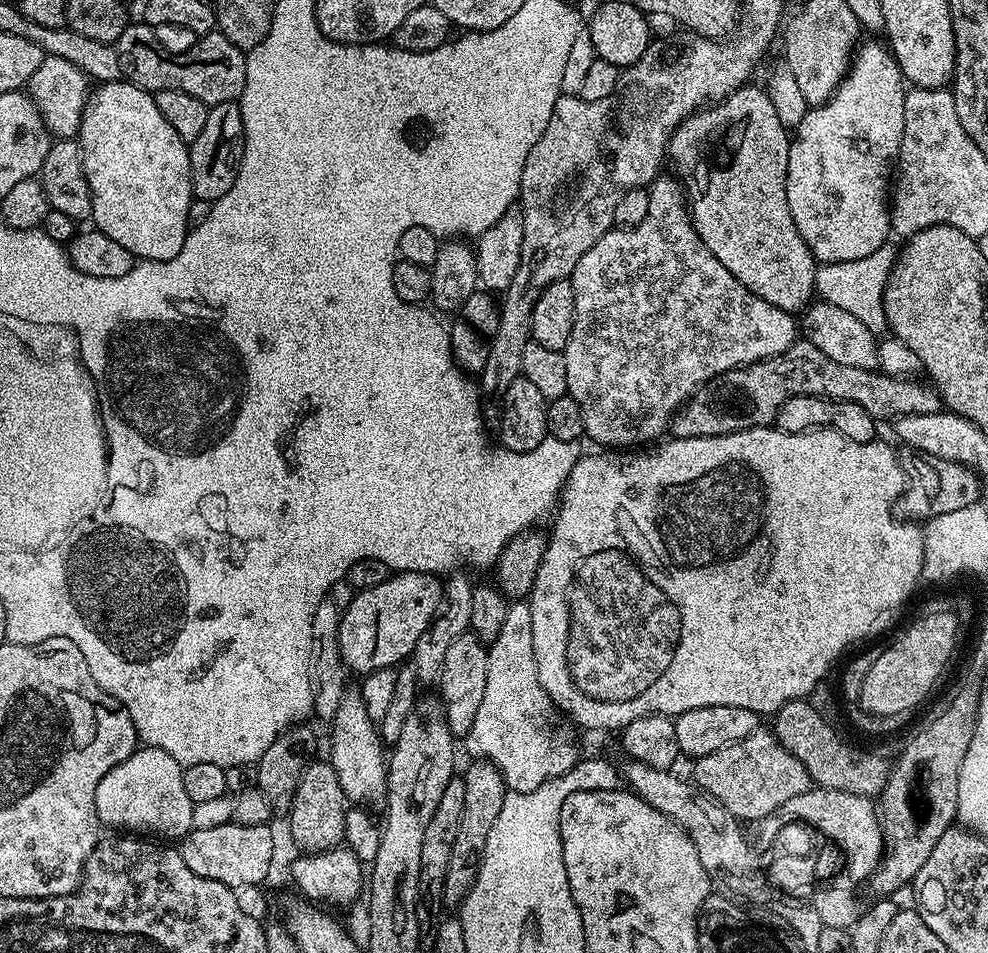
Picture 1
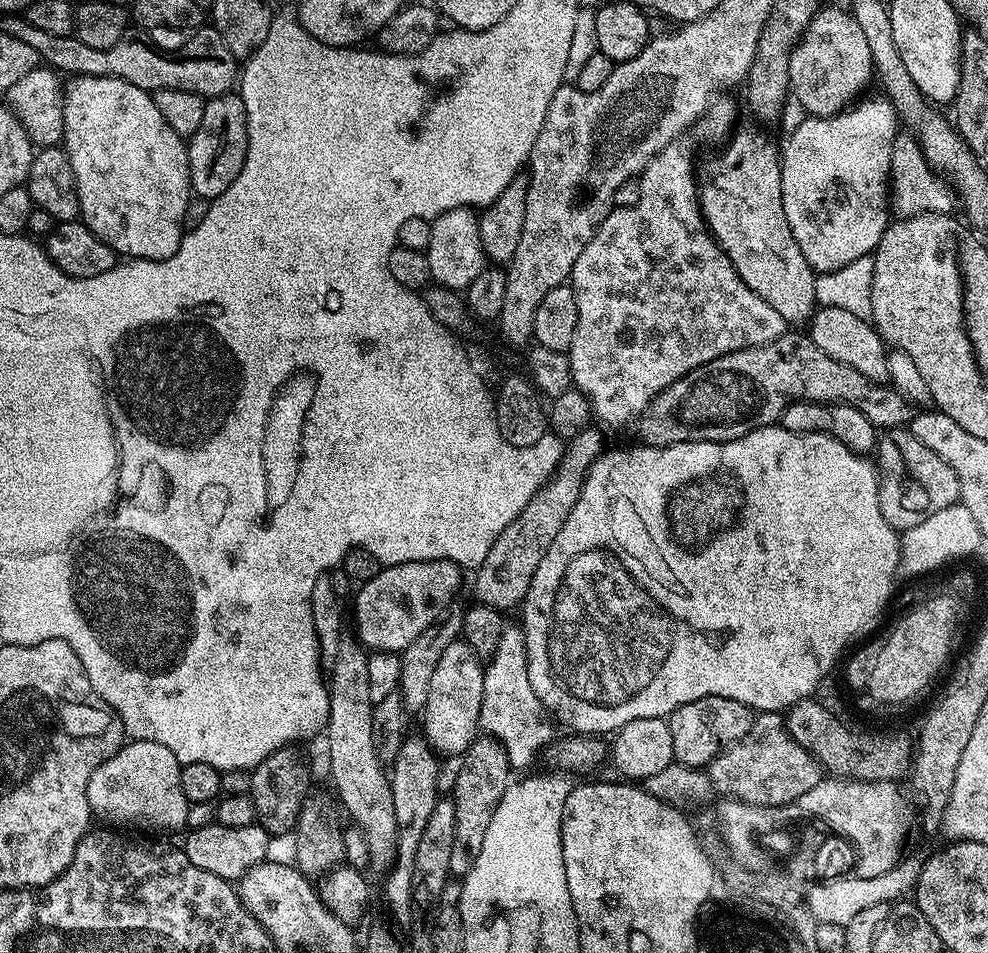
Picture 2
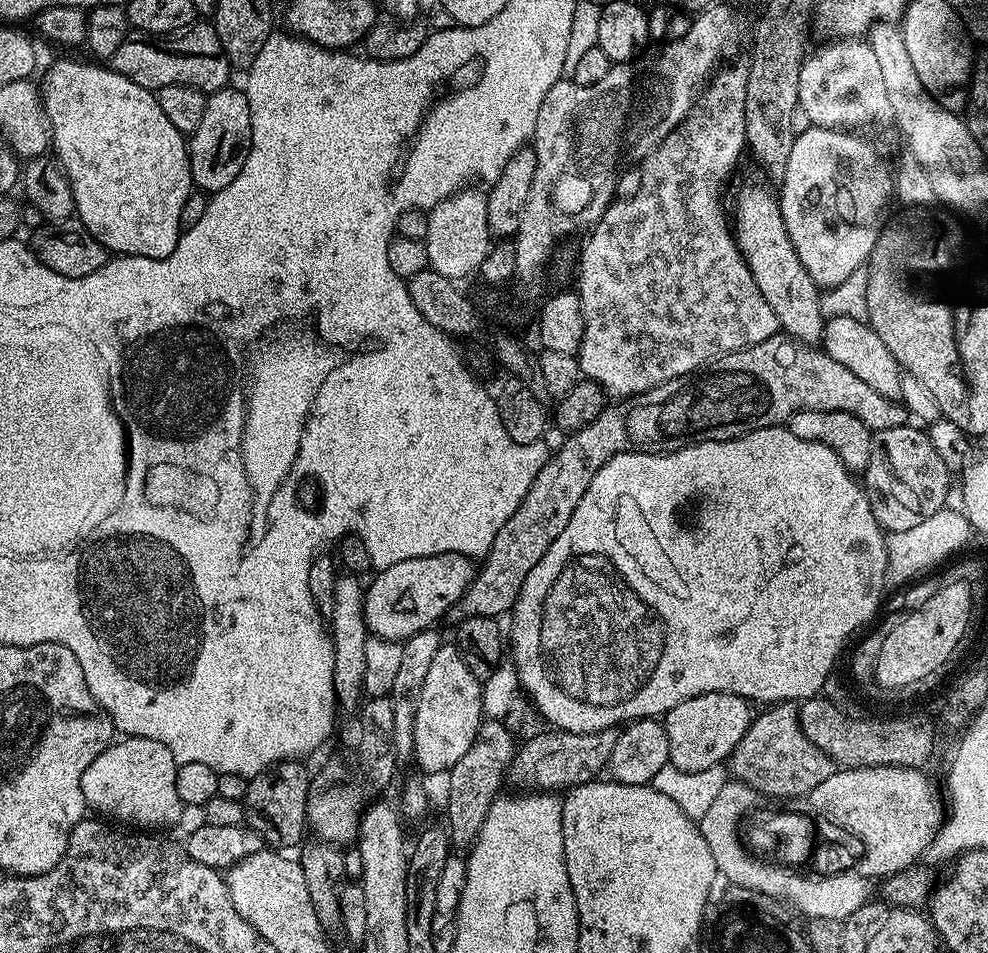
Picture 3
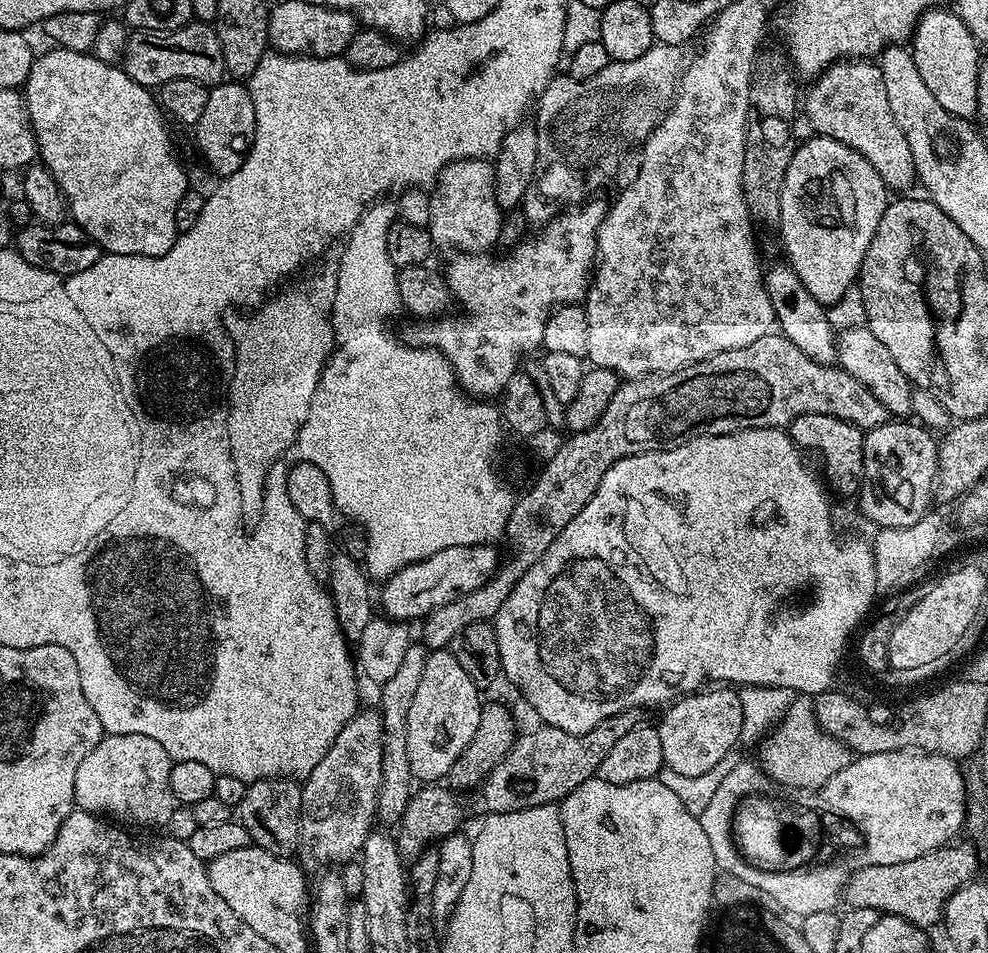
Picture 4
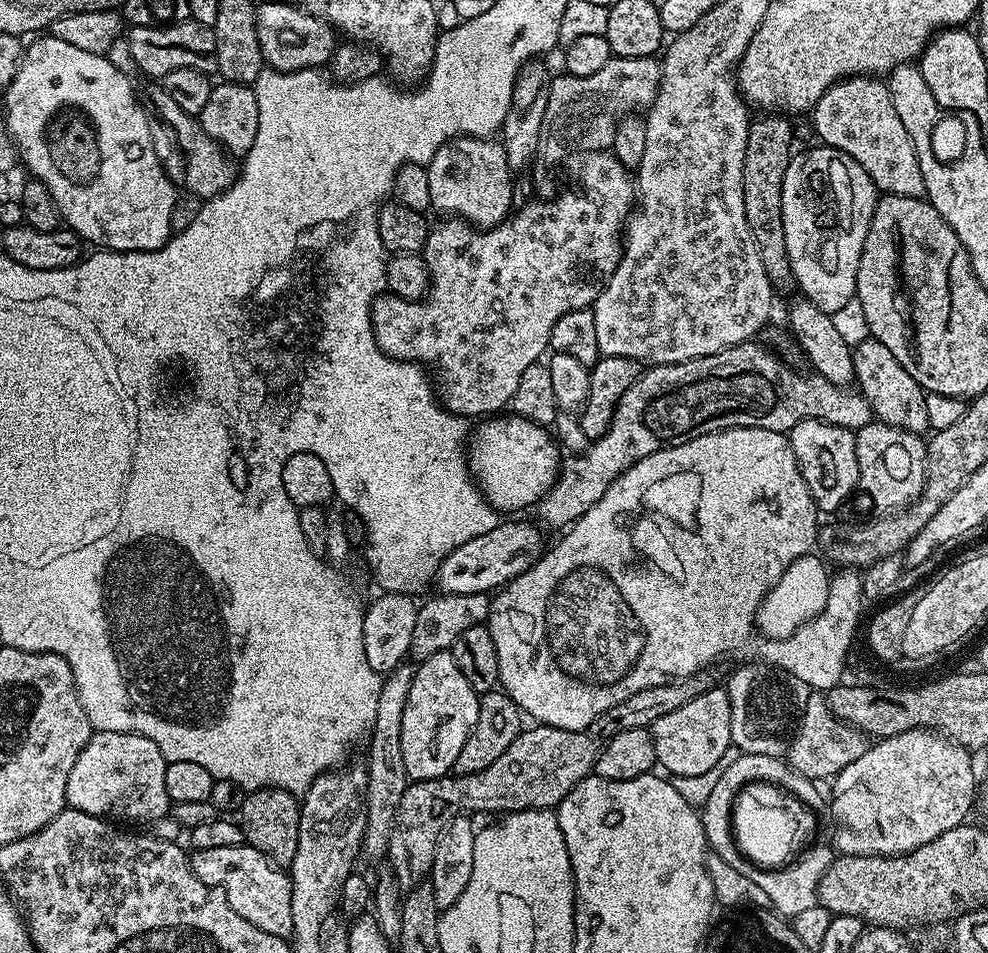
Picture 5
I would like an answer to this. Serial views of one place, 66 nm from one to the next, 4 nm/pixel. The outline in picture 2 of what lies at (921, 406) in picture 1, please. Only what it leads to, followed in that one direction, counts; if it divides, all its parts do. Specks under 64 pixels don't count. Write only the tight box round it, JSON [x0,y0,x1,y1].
[639,330,918,448]

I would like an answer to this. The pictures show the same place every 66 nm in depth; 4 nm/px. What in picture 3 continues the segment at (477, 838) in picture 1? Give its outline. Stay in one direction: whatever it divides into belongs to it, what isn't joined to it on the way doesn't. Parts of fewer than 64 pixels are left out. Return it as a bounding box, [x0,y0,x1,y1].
[447,719,518,849]

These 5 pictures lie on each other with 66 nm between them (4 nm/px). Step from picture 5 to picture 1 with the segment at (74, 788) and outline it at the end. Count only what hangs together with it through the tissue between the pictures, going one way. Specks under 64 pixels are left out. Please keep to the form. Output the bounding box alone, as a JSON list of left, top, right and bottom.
[94,747,193,842]

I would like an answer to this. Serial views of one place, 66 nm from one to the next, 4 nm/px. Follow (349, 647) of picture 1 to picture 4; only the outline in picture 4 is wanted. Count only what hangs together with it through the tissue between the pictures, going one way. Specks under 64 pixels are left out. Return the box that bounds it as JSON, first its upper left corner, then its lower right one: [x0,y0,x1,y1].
[378,544,498,622]

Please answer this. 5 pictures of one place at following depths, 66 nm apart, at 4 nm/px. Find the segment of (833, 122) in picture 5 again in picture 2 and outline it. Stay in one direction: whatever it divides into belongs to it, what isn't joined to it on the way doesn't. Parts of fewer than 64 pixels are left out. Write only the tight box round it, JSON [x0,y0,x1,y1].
[788,7,874,116]

